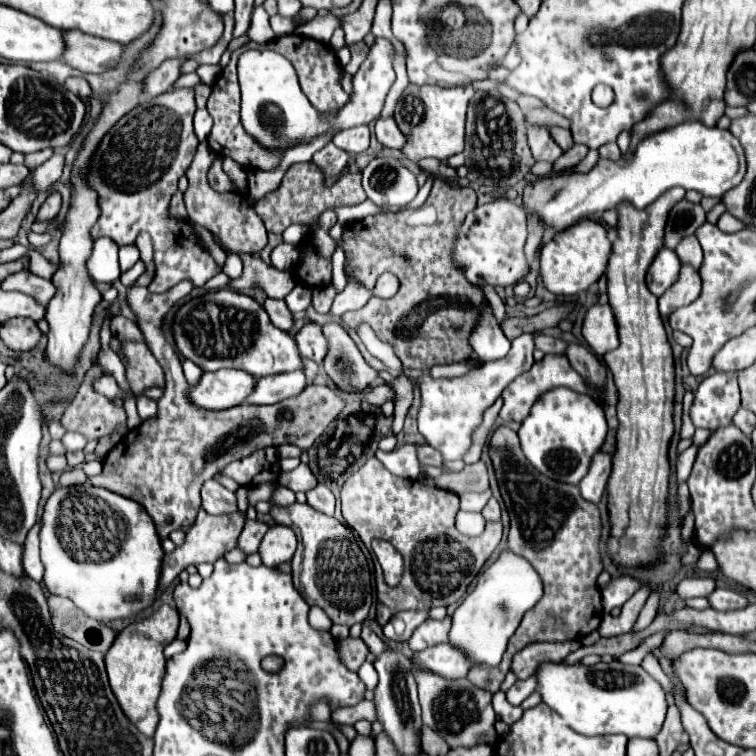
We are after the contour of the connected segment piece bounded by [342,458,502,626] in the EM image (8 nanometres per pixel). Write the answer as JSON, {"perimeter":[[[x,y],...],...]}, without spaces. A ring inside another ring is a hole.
{"perimeter":[[[370,458],[346,480],[342,488],[342,516],[372,554],[381,626],[400,610],[428,610],[432,606],[456,604],[500,544],[502,522],[486,522],[484,532],[476,538],[464,536],[454,526],[456,510],[456,494],[430,488],[422,480],[396,478],[376,458]],[[374,538],[390,542],[404,558],[402,580],[396,588],[384,582],[382,568],[371,549]]]}

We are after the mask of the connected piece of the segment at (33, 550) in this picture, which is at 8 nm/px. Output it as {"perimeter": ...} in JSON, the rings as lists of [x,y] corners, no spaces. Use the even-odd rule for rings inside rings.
{"perimeter":[[[40,522],[28,532],[28,538],[24,542],[24,560],[22,560],[22,564],[24,564],[26,576],[30,576],[32,580],[42,584],[44,568],[42,568],[42,562],[40,562],[40,556],[38,556],[38,530],[40,530]]]}

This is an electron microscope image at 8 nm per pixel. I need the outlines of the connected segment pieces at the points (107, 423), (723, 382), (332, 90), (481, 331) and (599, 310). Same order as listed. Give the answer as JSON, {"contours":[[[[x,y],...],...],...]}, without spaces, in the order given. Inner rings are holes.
{"contours":[[[[96,364],[86,372],[76,398],[62,416],[62,424],[68,432],[80,432],[88,440],[102,438],[110,434],[118,424],[126,422],[124,406],[116,406],[106,396],[100,396],[94,390],[92,382],[102,374],[102,368]]],[[[716,372],[702,380],[698,390],[694,392],[694,400],[690,406],[690,418],[694,428],[716,430],[732,422],[732,416],[740,408],[736,376],[736,372]]],[[[288,34],[282,38],[272,40],[272,50],[282,54],[284,58],[288,58],[292,62],[292,66],[296,68],[296,74],[300,78],[300,86],[302,92],[308,94],[308,100],[314,102],[314,106],[318,108],[318,112],[338,112],[338,108],[342,108],[340,104],[346,104],[346,100],[350,100],[350,96],[342,90],[340,86],[340,76],[338,76],[338,58],[332,52],[330,46],[316,42],[312,38],[304,38],[298,34]]],[[[490,306],[484,310],[482,320],[478,322],[478,326],[474,328],[472,336],[470,336],[470,346],[474,350],[474,354],[482,360],[482,362],[490,362],[490,360],[500,360],[508,354],[510,350],[510,340],[504,336],[504,332],[498,328],[496,318],[492,316]]],[[[610,304],[590,306],[590,310],[584,316],[582,334],[584,334],[584,340],[590,344],[590,348],[600,356],[614,350],[620,344],[618,324],[614,320],[614,312]]]]}

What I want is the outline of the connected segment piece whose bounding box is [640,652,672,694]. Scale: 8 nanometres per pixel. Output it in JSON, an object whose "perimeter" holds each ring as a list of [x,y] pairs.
{"perimeter":[[[652,652],[646,654],[646,658],[642,660],[640,666],[646,668],[646,672],[650,672],[650,676],[654,676],[668,694],[672,694],[672,684],[670,684],[670,680],[668,680],[668,676],[662,672],[662,668],[660,668],[660,664],[658,664],[658,658],[656,658]]]}

